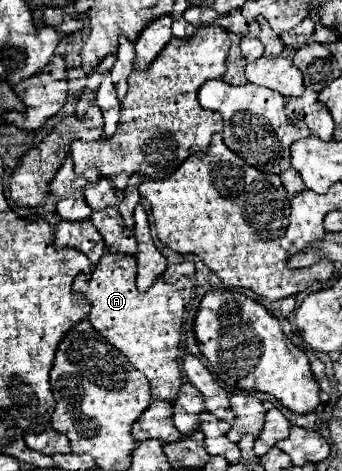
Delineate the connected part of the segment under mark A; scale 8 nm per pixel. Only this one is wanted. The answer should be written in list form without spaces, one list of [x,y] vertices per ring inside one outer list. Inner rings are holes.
[[[106,252],[100,262],[94,266],[94,270],[90,274],[80,274],[76,276],[78,282],[78,290],[86,296],[86,300],[92,306],[92,314],[88,316],[90,324],[112,344],[116,346],[128,360],[130,364],[140,370],[148,382],[150,382],[150,392],[152,398],[160,396],[162,400],[166,400],[168,392],[172,392],[172,388],[178,388],[178,384],[182,382],[182,374],[180,374],[180,326],[182,326],[182,316],[184,316],[184,308],[190,302],[190,292],[192,292],[192,282],[190,278],[182,276],[176,284],[168,284],[162,278],[156,278],[156,284],[152,284],[152,288],[148,288],[148,292],[138,292],[136,288],[136,258],[134,256],[120,256],[118,252]]]

